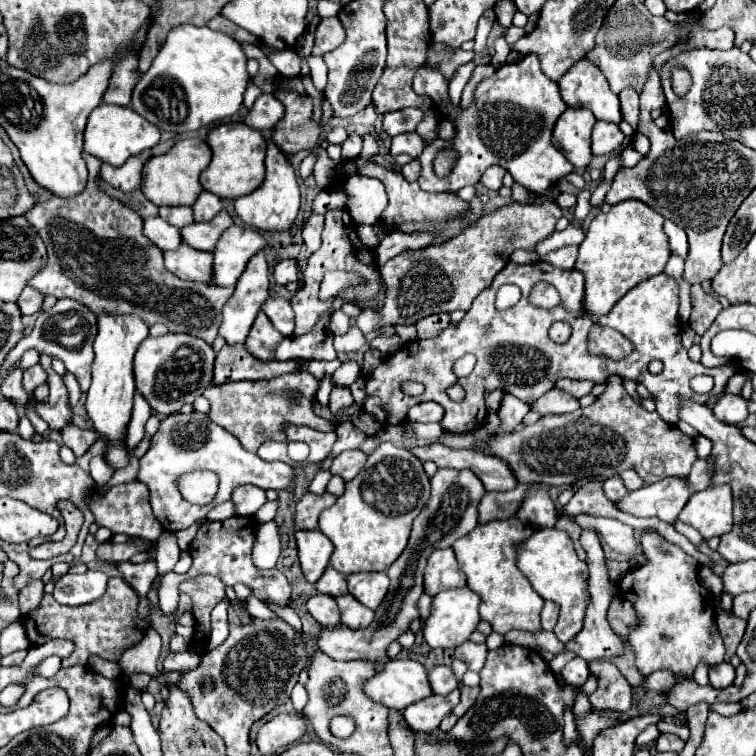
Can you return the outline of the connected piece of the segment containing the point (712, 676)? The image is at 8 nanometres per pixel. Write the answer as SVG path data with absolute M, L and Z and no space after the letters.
M719 663L719 665L713 665L709 669L709 681L715 689L723 689L723 687L729 687L735 679L735 667L731 663Z

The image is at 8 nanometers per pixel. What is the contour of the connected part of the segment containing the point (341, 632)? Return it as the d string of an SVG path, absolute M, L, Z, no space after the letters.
M439 469L431 477L431 499L425 505L423 513L413 521L413 531L407 549L401 553L399 561L391 565L387 571L391 579L389 593L377 609L377 621L371 623L367 629L349 629L345 625L339 625L335 629L325 629L321 631L317 645L323 653L327 653L333 659L341 661L351 661L351 659L367 659L377 665L375 673L379 673L385 663L389 661L387 657L387 647L391 641L401 637L413 619L419 619L419 597L423 595L423 571L427 565L429 555L435 549L445 549L451 547L459 537L467 535L477 527L477 505L483 497L483 483L475 477L471 471L453 471L453 469Z

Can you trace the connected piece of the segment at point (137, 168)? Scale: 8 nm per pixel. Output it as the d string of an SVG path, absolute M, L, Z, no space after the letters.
M161 141L159 145L155 145L155 149L143 151L135 157L129 157L121 167L113 167L113 165L101 165L101 179L121 191L133 191L141 185L141 171L143 165L153 157L153 155L163 155L171 149L171 141Z

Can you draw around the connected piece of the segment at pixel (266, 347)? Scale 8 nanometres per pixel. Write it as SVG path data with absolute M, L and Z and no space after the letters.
M259 313L259 317L255 319L255 325L251 327L251 333L245 341L245 347L251 355L263 359L263 361L271 361L273 359L273 351L275 347L283 341L285 337L275 331L275 327L271 325L271 321L265 317L265 313Z

